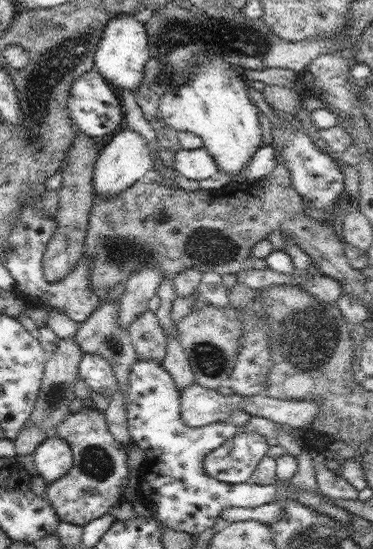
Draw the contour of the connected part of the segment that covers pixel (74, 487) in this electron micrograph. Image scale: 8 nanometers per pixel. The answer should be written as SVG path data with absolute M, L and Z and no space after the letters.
M84 407L70 413L52 432L69 443L74 461L65 475L46 483L47 500L60 521L85 527L89 522L108 514L110 508L124 500L123 490L130 472L127 452L123 444L113 438L104 412L97 408Z

